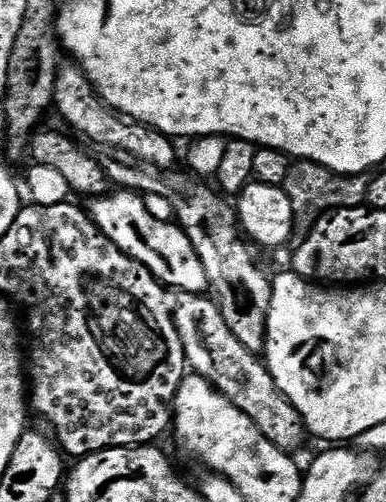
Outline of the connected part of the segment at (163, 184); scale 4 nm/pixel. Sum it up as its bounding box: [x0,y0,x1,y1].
[105,160,272,356]

